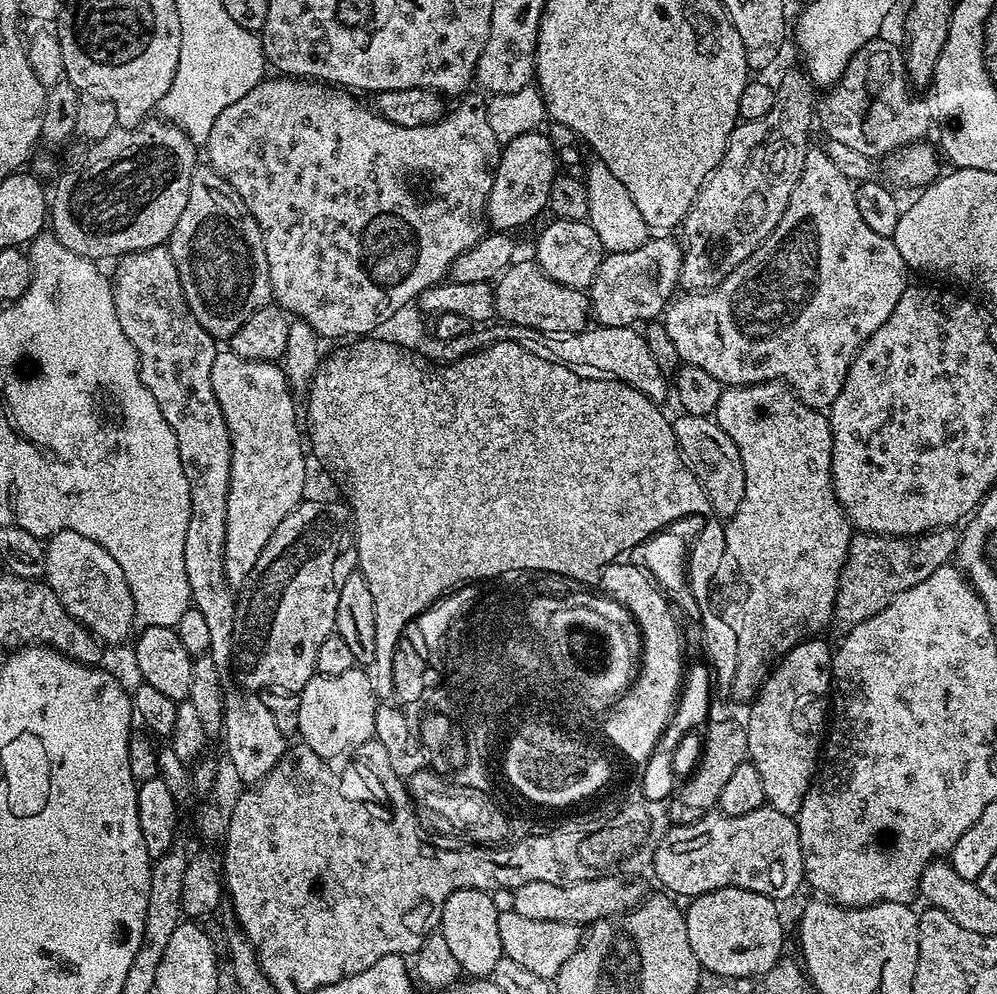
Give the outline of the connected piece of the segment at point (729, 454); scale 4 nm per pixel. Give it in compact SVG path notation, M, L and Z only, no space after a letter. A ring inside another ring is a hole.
M680 414L677 417L672 420L672 429L676 435L676 445L680 447L680 455L692 471L692 479L700 483L700 491L708 499L709 509L717 517L730 518L740 511L742 498L746 494L746 474L738 446L734 446L730 434L726 434L726 430L722 430L712 416Z

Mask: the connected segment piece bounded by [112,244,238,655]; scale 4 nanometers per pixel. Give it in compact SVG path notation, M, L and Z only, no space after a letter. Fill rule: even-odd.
M159 244L150 250L131 252L119 257L115 264L116 276L114 275L112 285L114 314L118 314L122 334L130 338L134 350L140 356L140 377L146 390L154 394L154 402L158 402L162 418L166 418L170 430L174 430L174 438L178 442L178 458L182 458L182 474L186 474L186 482L190 482L190 526L186 526L186 574L192 591L192 604L198 610L202 610L210 634L207 655L214 652L232 652L238 596L224 573L226 502L230 490L232 447L230 434L226 430L226 418L222 418L218 398L214 398L214 386L210 386L210 370L214 366L214 358L218 351L217 341L202 327L198 318L194 318L182 294L174 258L165 245Z

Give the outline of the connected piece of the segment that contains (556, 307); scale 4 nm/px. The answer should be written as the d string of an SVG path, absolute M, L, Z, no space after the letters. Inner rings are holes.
M531 259L509 264L494 284L496 316L503 323L526 327L549 334L582 332L590 324L590 301L587 291L554 282Z

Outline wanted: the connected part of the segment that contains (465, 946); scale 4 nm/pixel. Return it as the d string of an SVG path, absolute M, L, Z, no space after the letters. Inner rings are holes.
M453 890L450 898L446 898L446 906L442 910L439 931L447 938L447 945L458 958L461 973L472 978L491 977L494 966L498 966L504 955L502 937L498 934L498 918L501 909L496 908L493 893L482 890Z

